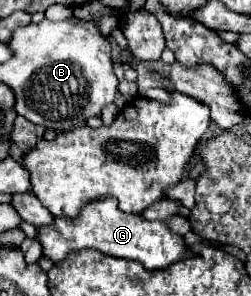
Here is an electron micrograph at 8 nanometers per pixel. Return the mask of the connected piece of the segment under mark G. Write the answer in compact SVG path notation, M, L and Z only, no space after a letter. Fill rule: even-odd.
M104 198L98 202L90 202L82 208L78 218L54 218L50 226L36 228L36 240L42 244L42 254L52 262L60 262L68 256L70 250L98 250L106 256L136 260L146 270L166 268L172 262L188 258L190 254L184 246L182 236L172 234L164 222L158 220L144 220L138 214L126 214L118 210L114 198Z

